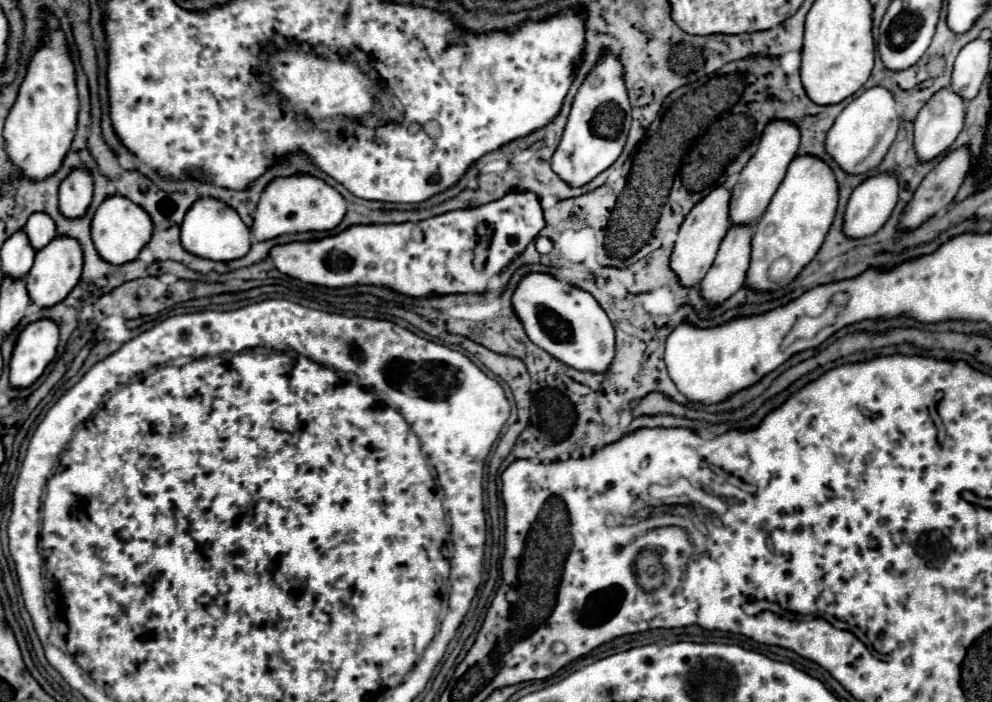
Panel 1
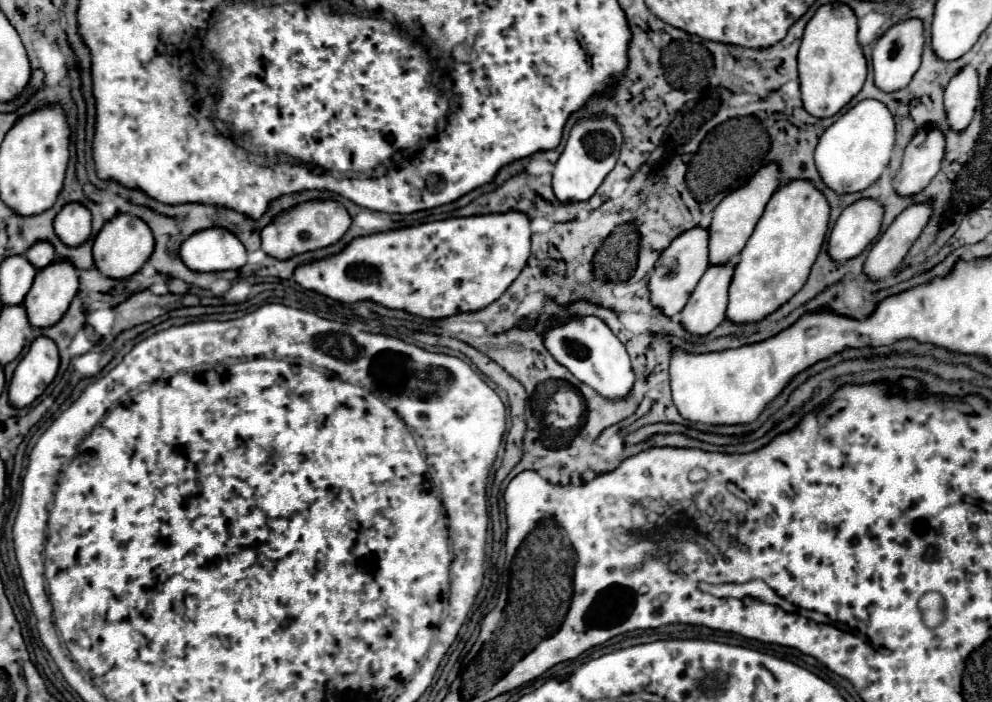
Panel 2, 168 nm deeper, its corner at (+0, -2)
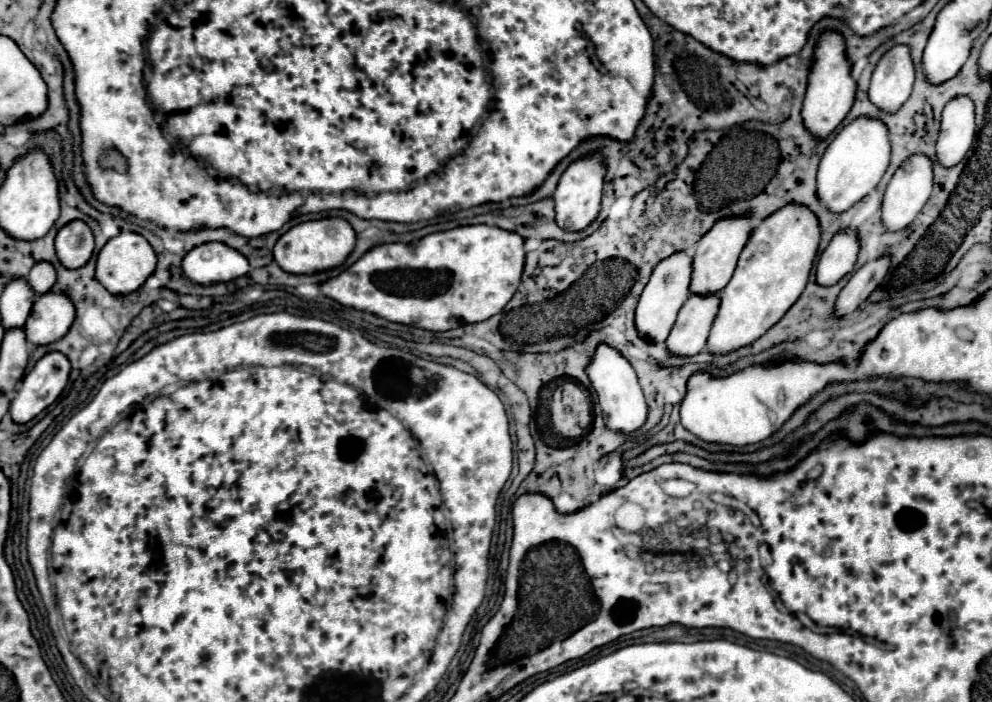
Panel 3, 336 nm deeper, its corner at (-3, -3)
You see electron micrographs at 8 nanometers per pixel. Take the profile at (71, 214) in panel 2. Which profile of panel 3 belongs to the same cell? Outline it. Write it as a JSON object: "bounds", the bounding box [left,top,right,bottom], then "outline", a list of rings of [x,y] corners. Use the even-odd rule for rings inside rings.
{"bounds":[56,219,94,267],"outline":[[[76,219],[66,223],[58,235],[56,235],[56,253],[58,259],[62,259],[62,263],[66,263],[66,267],[82,267],[90,255],[94,251],[94,235],[92,229]]]}

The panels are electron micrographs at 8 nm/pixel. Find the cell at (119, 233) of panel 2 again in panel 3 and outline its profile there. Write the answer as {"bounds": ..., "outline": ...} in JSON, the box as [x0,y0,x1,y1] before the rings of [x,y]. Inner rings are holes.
{"bounds":[96,231,156,295],"outline":[[[122,231],[116,237],[112,237],[102,251],[98,253],[96,261],[96,279],[114,295],[126,295],[136,291],[148,275],[156,269],[156,253],[152,245],[146,241],[144,235],[132,233],[132,231]]]}

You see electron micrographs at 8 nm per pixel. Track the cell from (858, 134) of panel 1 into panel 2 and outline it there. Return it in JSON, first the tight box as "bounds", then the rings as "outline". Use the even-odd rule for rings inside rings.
{"bounds":[815,100,895,194],"outline":[[[861,100],[833,122],[815,148],[815,166],[821,180],[837,194],[861,192],[875,184],[887,168],[895,142],[895,122],[887,106],[879,100]]]}

